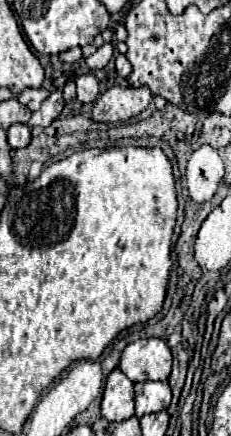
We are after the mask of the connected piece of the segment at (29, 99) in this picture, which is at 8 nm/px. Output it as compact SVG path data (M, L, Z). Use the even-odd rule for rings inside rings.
M27 88L27 90L23 90L23 92L17 96L17 100L19 100L23 106L27 106L31 112L35 112L47 96L49 96L49 92L43 90L43 88L37 88L37 90Z

